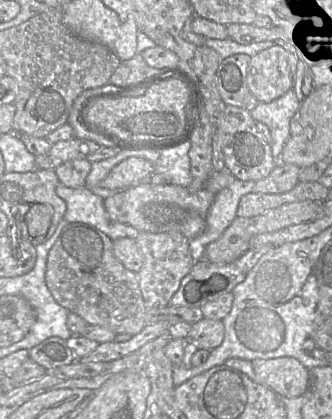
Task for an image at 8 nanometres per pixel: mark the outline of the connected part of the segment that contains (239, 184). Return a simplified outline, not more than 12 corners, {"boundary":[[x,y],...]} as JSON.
{"boundary":[[236,177],[214,198],[206,230],[189,240],[194,261],[204,258],[237,216],[256,181]]}

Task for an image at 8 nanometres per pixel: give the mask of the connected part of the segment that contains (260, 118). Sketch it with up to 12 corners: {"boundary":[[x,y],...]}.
{"boundary":[[293,89],[250,111],[271,132],[277,163],[301,100]]}

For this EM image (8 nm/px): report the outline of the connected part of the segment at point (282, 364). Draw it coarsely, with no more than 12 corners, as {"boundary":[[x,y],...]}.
{"boundary":[[296,358],[255,359],[258,383],[299,397],[310,370]]}

